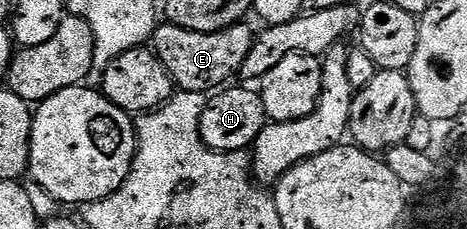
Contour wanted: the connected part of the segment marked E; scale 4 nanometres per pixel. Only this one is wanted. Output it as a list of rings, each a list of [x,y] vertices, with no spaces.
[[[162,24],[155,29],[152,50],[170,73],[173,85],[179,91],[206,94],[215,88],[225,87],[231,81],[229,78],[241,71],[248,52],[254,47],[255,37],[255,31],[250,31],[246,24],[229,26],[216,34],[201,34]]]

